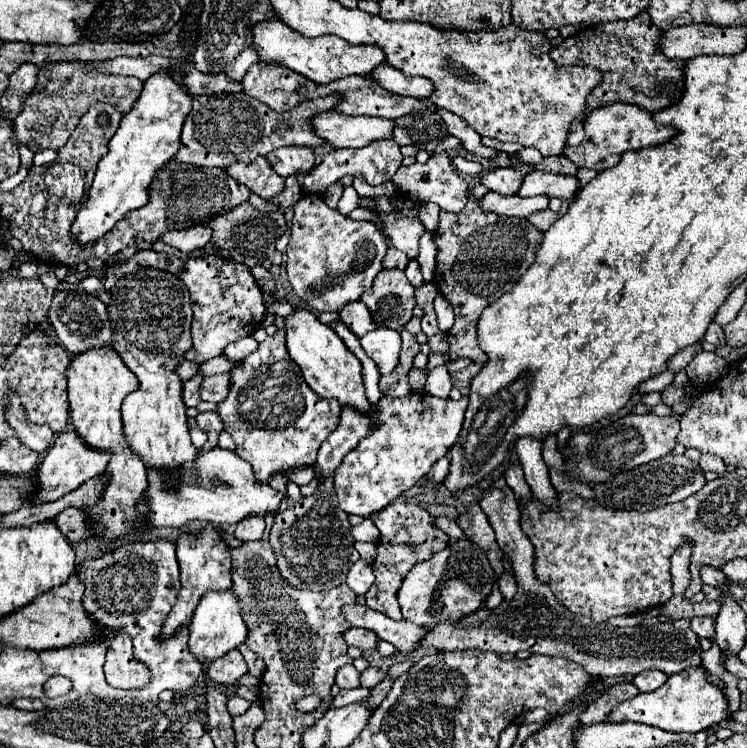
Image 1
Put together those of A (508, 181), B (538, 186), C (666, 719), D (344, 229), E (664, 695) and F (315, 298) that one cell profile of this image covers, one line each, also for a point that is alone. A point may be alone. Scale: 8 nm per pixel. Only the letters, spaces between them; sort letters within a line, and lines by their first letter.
A
B
C E
D F

